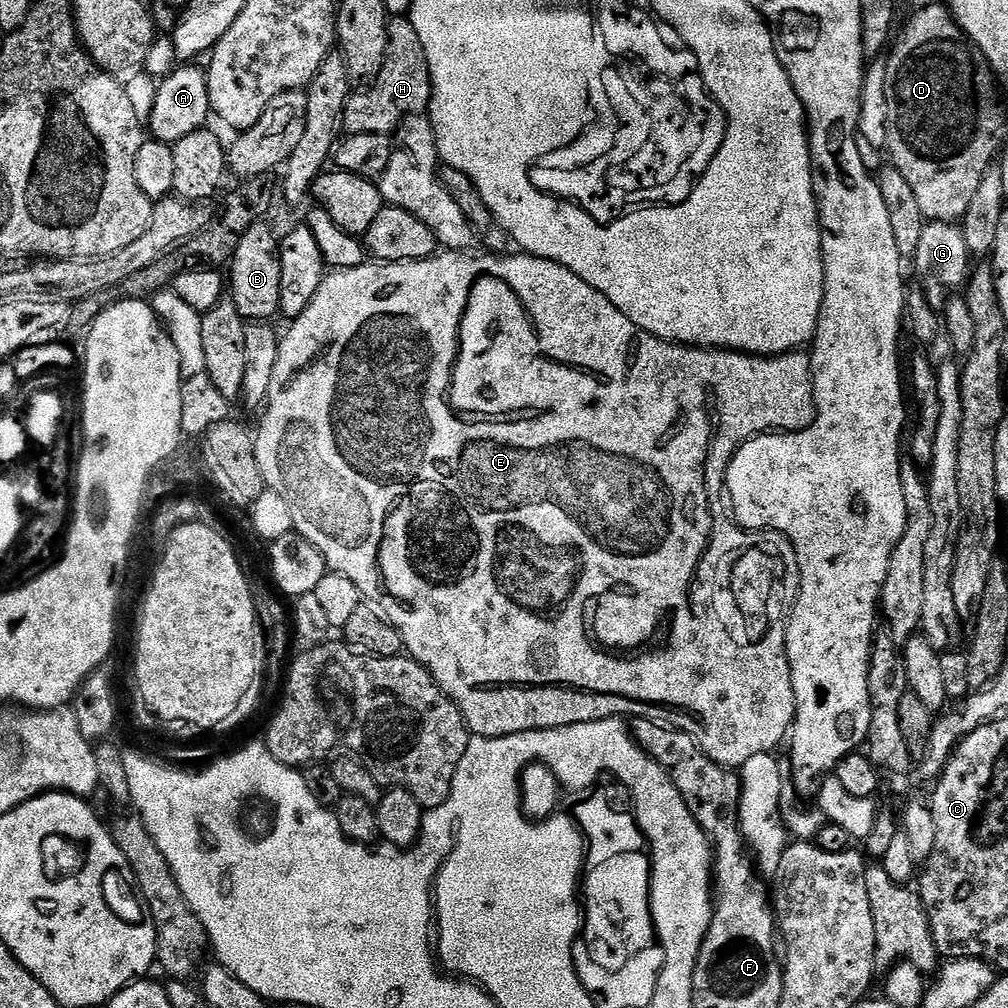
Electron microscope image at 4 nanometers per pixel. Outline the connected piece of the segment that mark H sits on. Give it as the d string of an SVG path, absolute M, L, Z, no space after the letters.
M408 16L389 19L388 53L380 72L365 88L368 88L365 92L353 91L344 107L343 131L348 136L392 134L408 116L422 116L429 111L432 102L430 66L418 30L414 30Z

